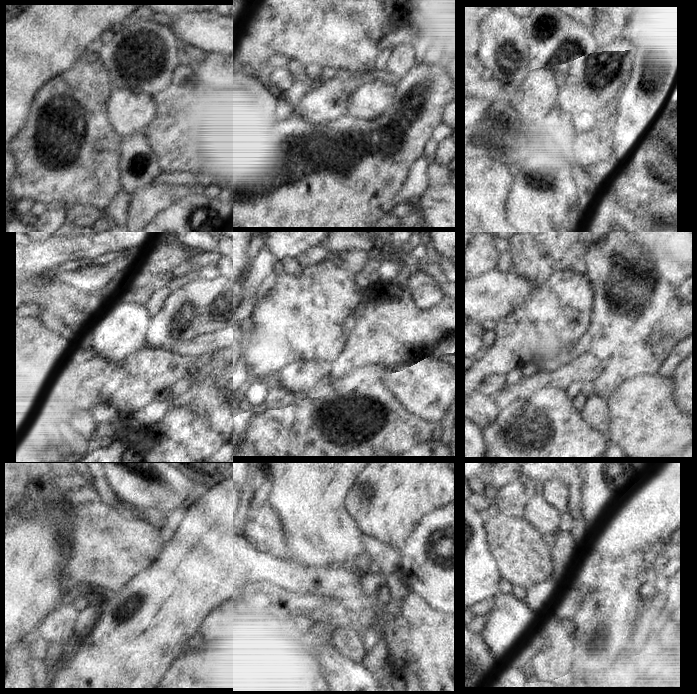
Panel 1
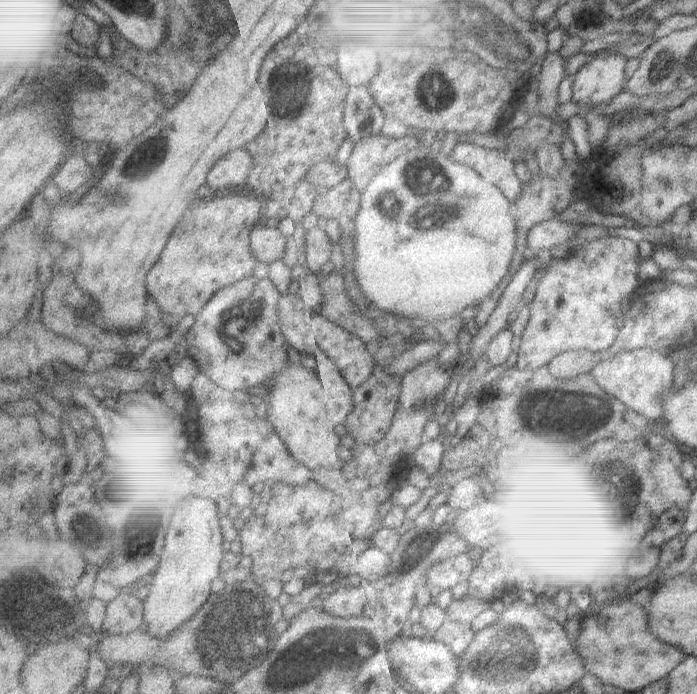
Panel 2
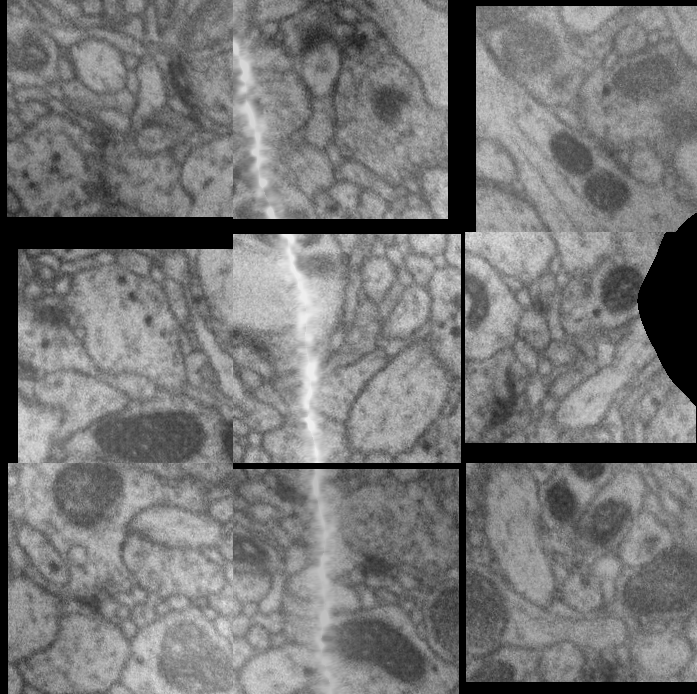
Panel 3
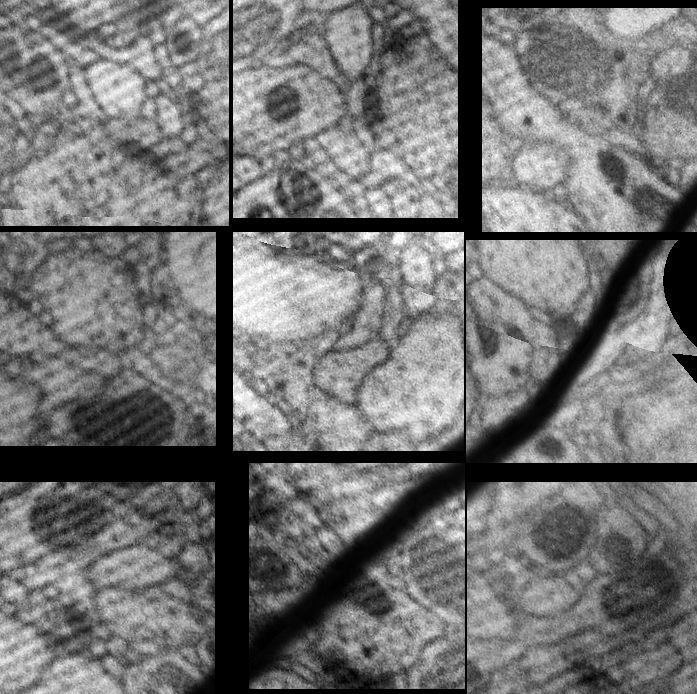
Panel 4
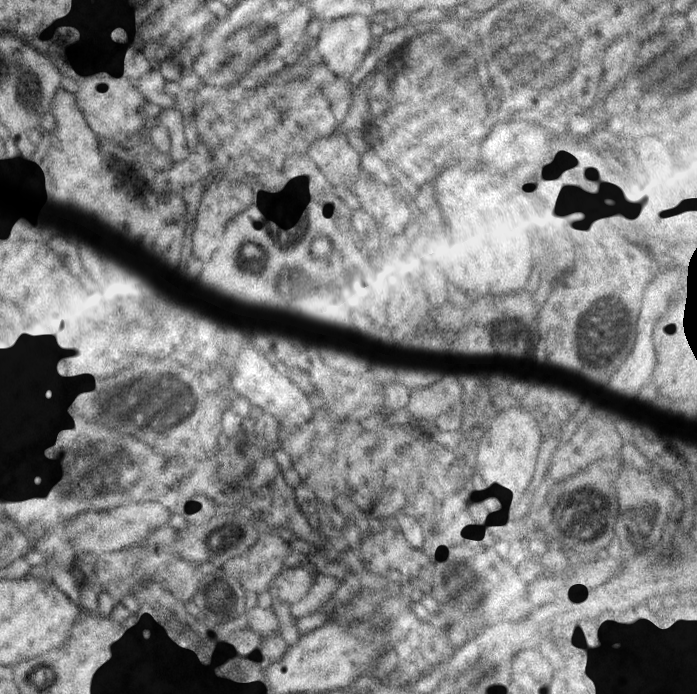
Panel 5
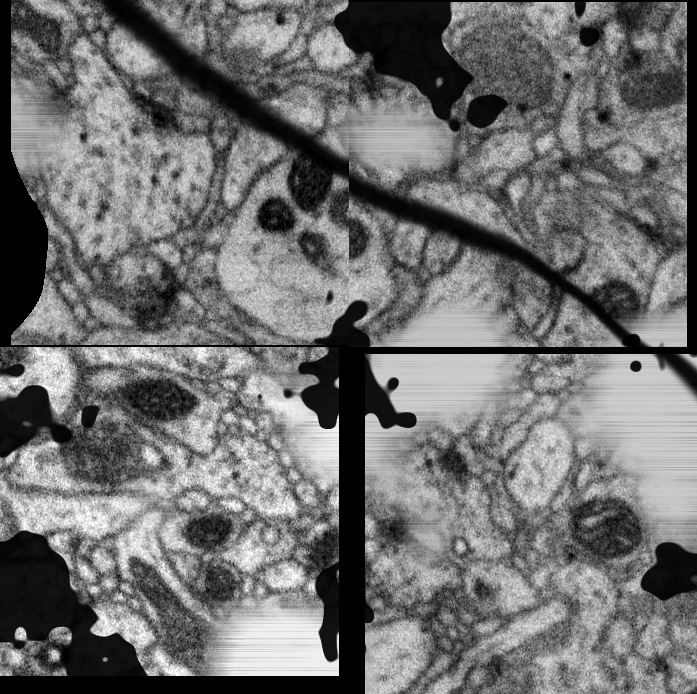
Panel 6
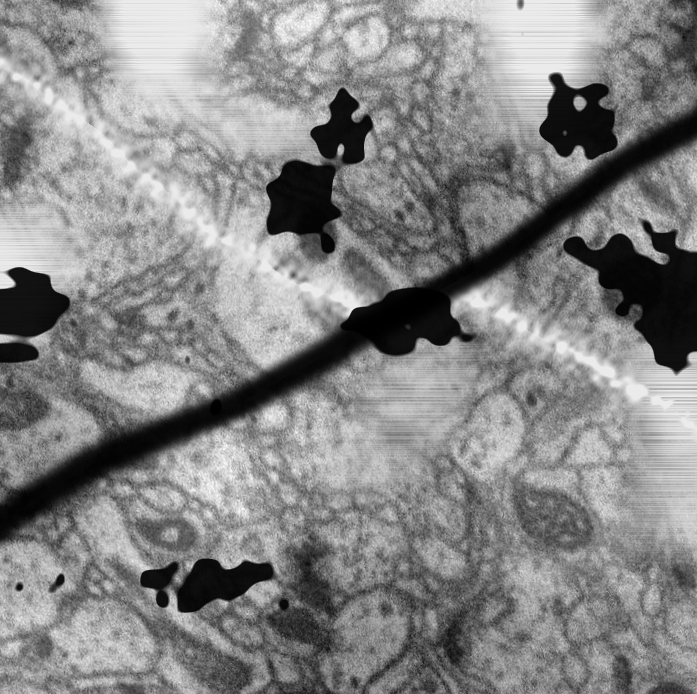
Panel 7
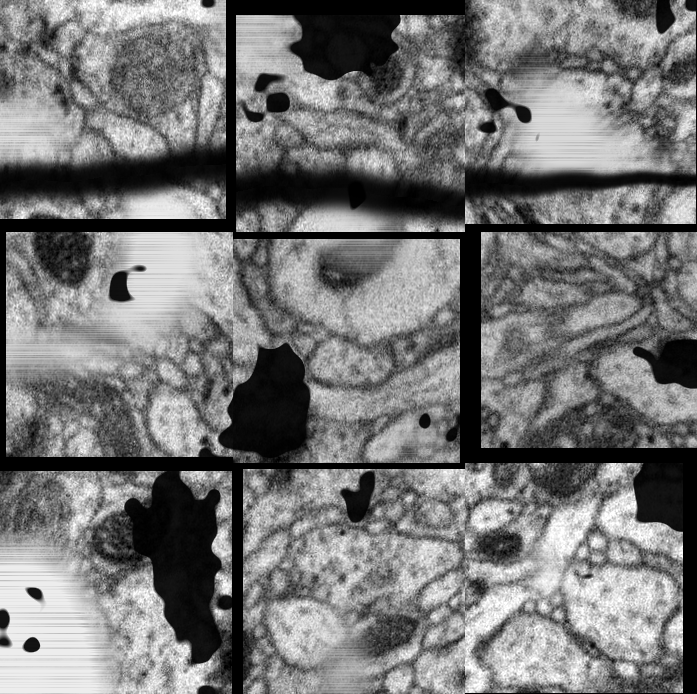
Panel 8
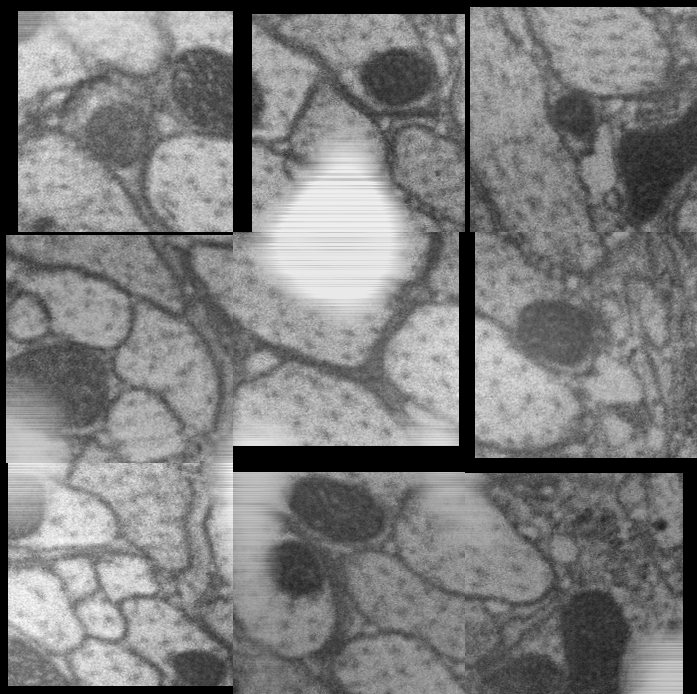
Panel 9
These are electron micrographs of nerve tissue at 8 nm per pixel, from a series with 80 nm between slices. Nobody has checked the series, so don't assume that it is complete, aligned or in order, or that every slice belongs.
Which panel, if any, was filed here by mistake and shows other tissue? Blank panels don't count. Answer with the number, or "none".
9

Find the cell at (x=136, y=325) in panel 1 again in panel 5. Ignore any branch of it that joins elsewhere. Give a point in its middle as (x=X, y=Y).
(x=111, y=107)

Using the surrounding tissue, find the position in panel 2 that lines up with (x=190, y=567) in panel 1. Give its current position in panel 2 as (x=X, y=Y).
(x=206, y=119)

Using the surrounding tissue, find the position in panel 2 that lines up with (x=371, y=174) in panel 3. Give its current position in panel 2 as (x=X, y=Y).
(x=304, y=155)

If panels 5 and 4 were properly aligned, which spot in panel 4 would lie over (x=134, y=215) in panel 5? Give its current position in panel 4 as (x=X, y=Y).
(x=155, y=181)

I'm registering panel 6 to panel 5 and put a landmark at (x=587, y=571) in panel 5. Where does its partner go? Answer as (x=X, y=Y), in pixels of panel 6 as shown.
(x=616, y=583)

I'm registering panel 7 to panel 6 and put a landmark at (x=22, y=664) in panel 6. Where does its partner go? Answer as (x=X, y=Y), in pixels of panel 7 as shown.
(x=2, y=655)

